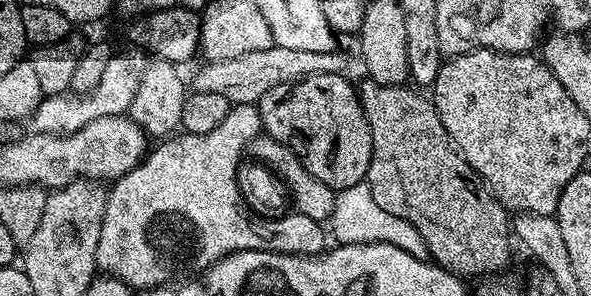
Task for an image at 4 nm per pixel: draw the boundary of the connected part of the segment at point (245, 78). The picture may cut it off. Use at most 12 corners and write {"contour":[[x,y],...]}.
{"contour":[[270,46],[207,62],[195,90],[232,104],[269,88],[348,68],[338,49]]}

